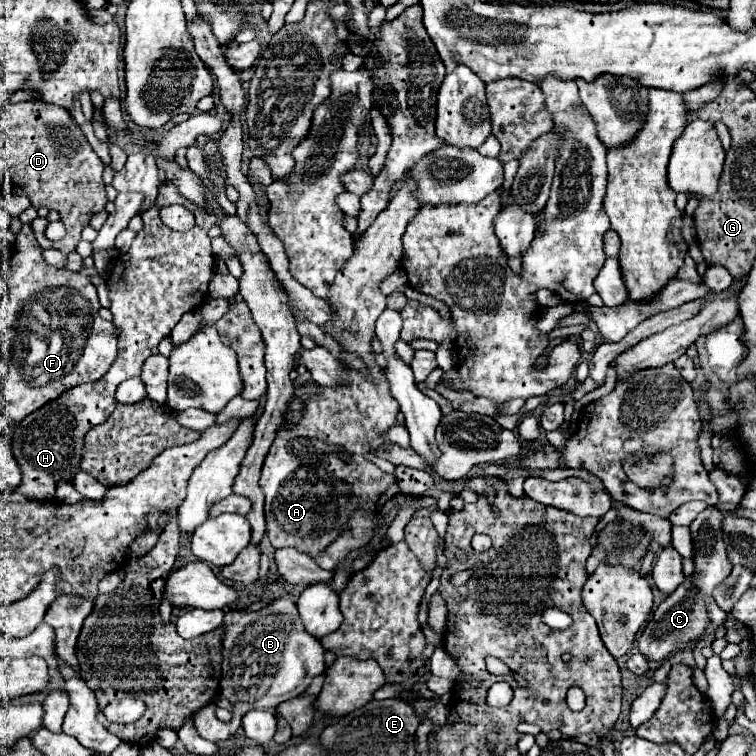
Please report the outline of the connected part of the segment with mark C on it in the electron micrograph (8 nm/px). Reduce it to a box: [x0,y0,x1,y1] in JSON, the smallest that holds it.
[639,508,731,662]

